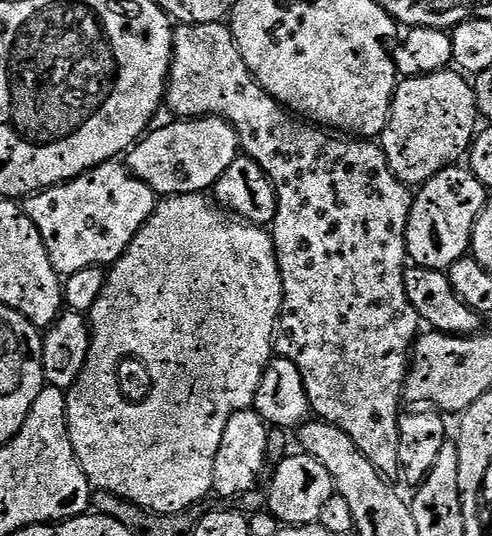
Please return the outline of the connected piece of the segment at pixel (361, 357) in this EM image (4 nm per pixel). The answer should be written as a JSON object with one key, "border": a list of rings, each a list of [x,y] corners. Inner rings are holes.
{"border":[[[220,22],[218,24],[188,24],[186,26],[180,27],[178,31],[176,31],[175,55],[171,61],[171,75],[167,85],[165,104],[168,109],[171,107],[172,110],[176,112],[176,117],[179,118],[202,118],[204,116],[217,116],[221,120],[226,120],[229,124],[234,124],[235,131],[239,133],[240,149],[242,149],[246,155],[252,156],[252,158],[254,158],[254,160],[259,163],[261,168],[265,170],[267,177],[271,179],[272,184],[275,185],[275,193],[279,199],[279,205],[275,211],[273,239],[275,241],[275,256],[279,259],[279,273],[283,279],[283,311],[279,313],[279,323],[275,329],[275,338],[273,341],[274,351],[280,356],[289,358],[301,370],[303,381],[305,382],[305,390],[307,391],[308,398],[311,400],[312,413],[314,413],[318,419],[329,420],[331,423],[338,426],[338,428],[341,430],[345,430],[349,434],[349,438],[353,438],[353,442],[357,446],[357,450],[361,450],[361,454],[365,454],[365,458],[369,458],[369,462],[373,462],[375,469],[378,470],[381,475],[384,476],[384,478],[392,478],[391,476],[398,477],[401,472],[399,469],[399,418],[401,415],[401,409],[399,409],[399,407],[401,407],[402,404],[405,404],[405,385],[407,382],[407,373],[409,371],[409,353],[412,351],[413,345],[421,332],[421,321],[419,319],[419,315],[417,314],[417,310],[409,302],[407,291],[405,290],[405,278],[403,277],[403,273],[409,264],[409,257],[407,254],[407,219],[411,213],[411,202],[413,199],[408,185],[404,184],[403,181],[398,180],[395,175],[391,173],[391,167],[387,161],[387,156],[378,143],[372,142],[367,138],[340,138],[338,135],[328,134],[322,127],[316,126],[314,123],[308,122],[306,119],[296,118],[290,111],[288,111],[286,107],[284,107],[284,105],[280,104],[278,100],[275,100],[273,97],[271,97],[271,95],[268,94],[265,89],[263,89],[262,86],[258,84],[258,82],[256,82],[254,74],[249,70],[249,66],[245,66],[245,58],[241,58],[241,50],[233,38],[230,27],[228,27],[226,23]]]}

